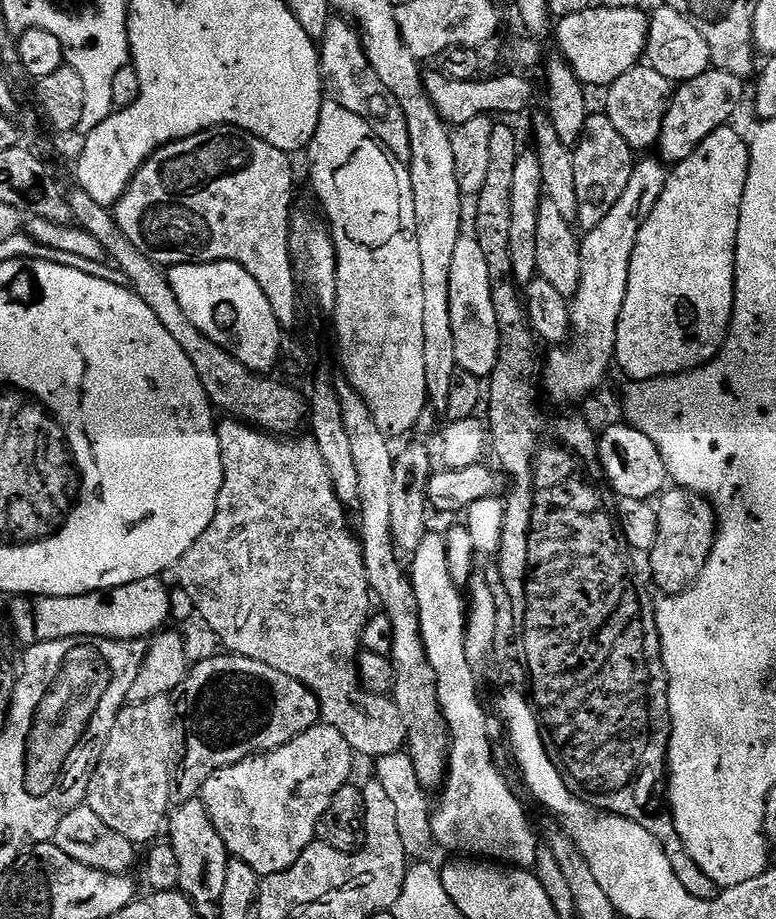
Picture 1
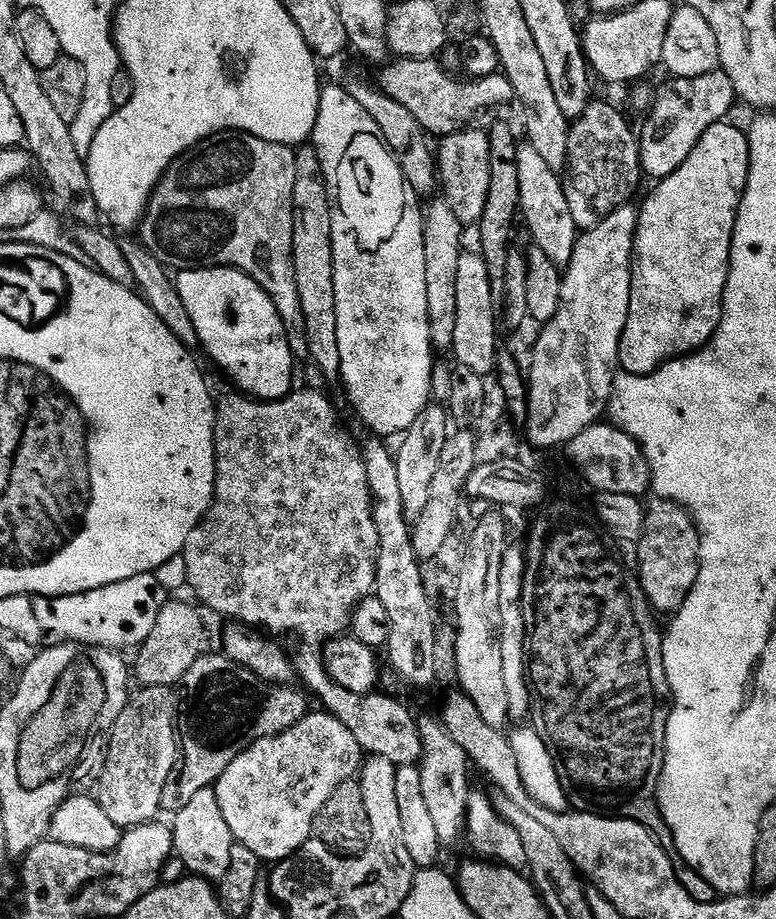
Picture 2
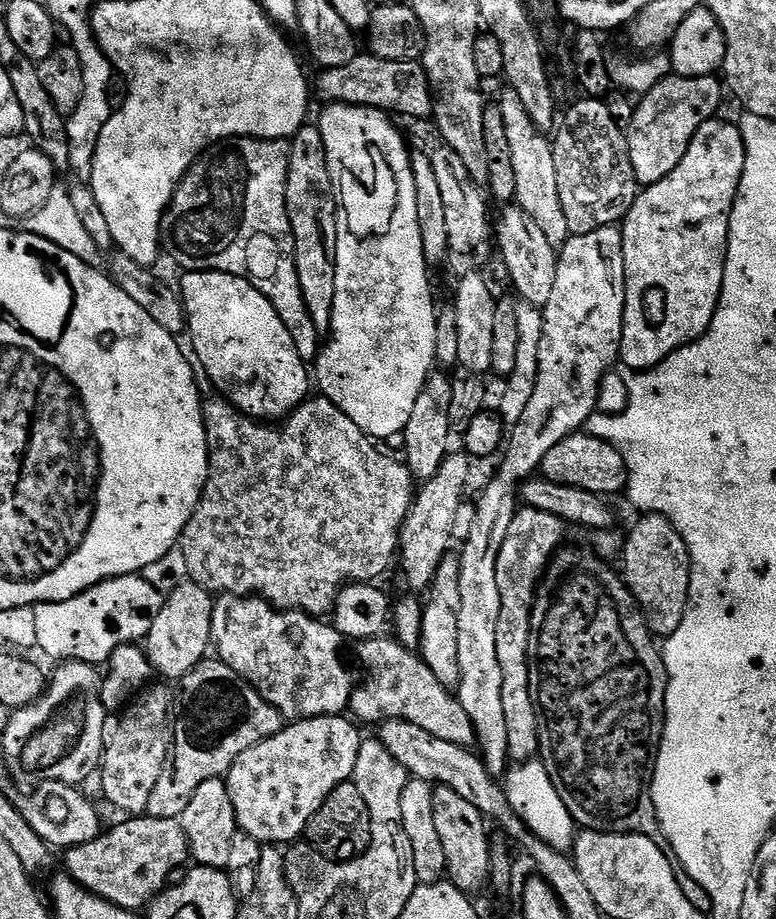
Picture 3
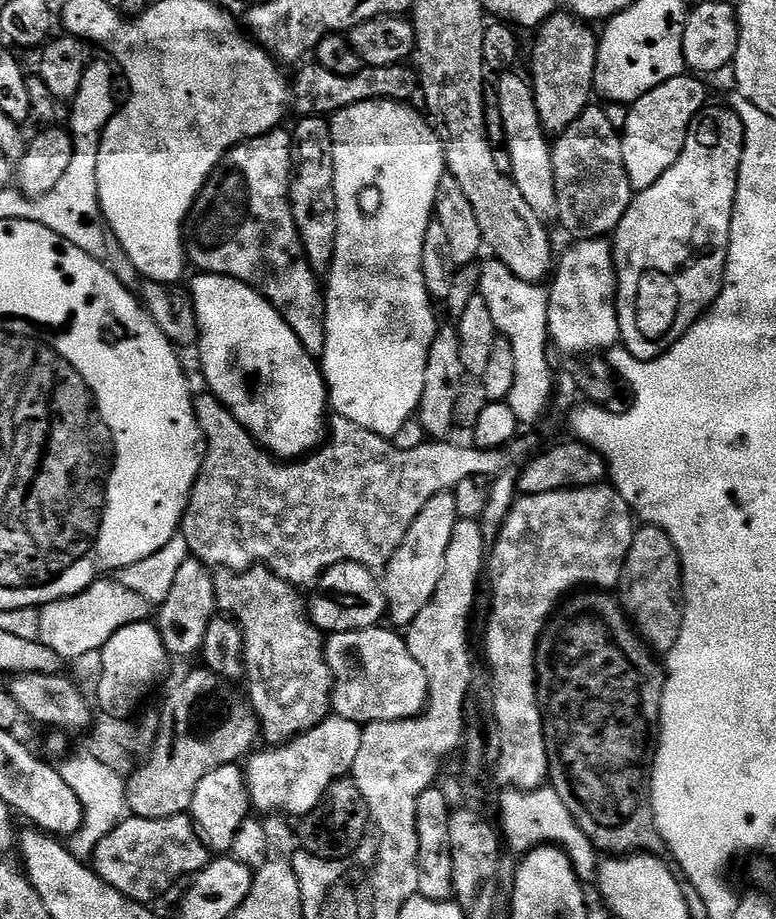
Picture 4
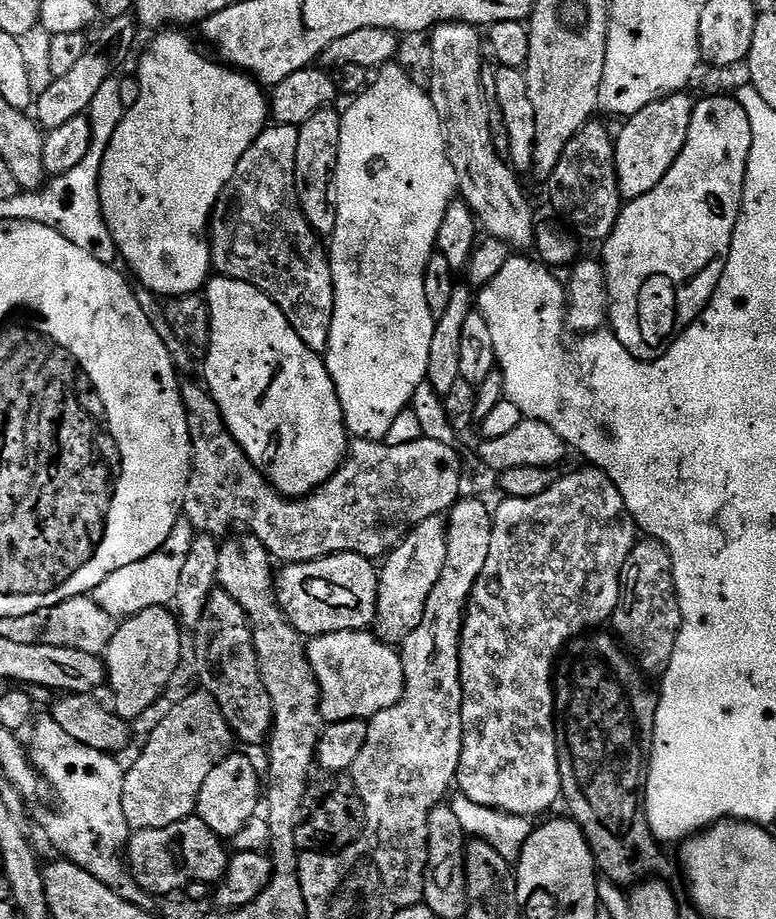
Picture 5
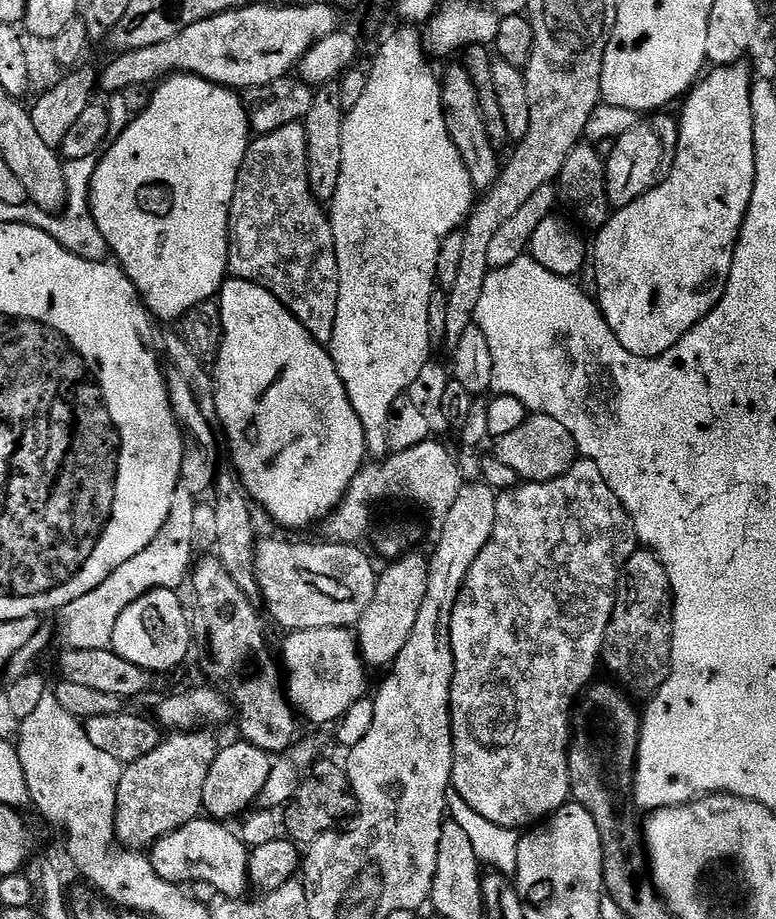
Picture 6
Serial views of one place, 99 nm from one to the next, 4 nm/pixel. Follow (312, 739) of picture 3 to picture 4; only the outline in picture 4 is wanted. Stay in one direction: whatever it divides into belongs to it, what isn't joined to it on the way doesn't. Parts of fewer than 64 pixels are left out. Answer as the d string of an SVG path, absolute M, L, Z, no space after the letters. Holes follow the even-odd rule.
M335 714L329 715L314 730L302 733L289 744L268 746L247 757L244 777L248 779L248 797L260 814L287 814L303 818L320 805L320 799L335 780L343 780L358 758L363 727Z

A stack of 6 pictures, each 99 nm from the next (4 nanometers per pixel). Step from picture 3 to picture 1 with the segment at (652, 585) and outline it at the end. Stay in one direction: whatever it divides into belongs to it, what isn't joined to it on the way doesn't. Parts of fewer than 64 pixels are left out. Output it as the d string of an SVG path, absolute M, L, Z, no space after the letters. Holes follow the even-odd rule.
M675 486L660 493L655 510L658 514L658 538L654 538L652 551L647 553L648 568L661 593L679 596L695 584L710 558L716 541L718 517L703 496Z

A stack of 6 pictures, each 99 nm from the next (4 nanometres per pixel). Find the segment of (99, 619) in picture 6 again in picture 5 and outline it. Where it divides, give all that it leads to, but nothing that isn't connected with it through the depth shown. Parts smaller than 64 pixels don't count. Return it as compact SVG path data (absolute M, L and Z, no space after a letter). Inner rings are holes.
M180 519L161 551L150 554L138 562L130 562L130 566L122 566L122 570L114 570L97 586L94 593L96 604L102 606L102 610L106 610L114 618L136 616L142 610L151 608L168 608L178 594L182 569L197 535L189 520Z

